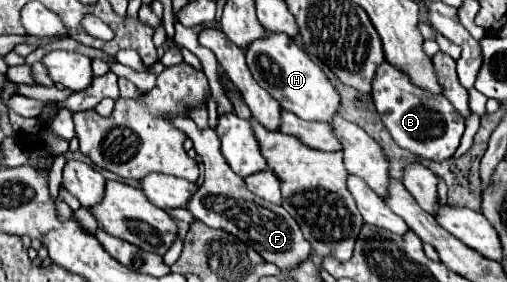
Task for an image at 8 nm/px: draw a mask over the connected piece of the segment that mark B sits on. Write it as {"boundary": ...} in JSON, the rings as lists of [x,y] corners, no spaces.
{"boundary":[[[382,62],[372,80],[372,96],[382,122],[388,126],[398,146],[430,160],[446,160],[460,146],[464,134],[464,118],[442,94],[424,92],[408,82],[408,76],[394,70],[388,62]]]}

